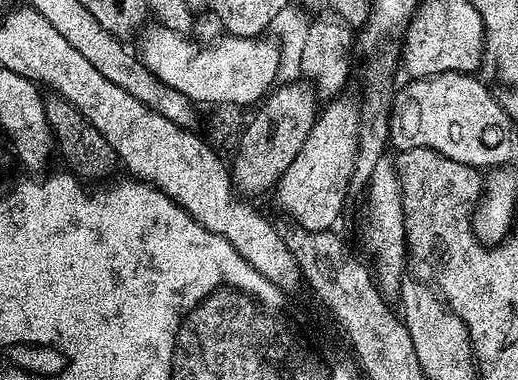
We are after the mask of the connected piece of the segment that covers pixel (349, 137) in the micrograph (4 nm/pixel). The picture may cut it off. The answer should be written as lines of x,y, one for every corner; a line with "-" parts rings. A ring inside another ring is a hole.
339,95
328,100
316,116
313,127
297,151
297,159
281,175
273,190
275,201
292,217
300,229
309,231
334,230
343,213
343,200
351,189
351,175
359,150
358,100

